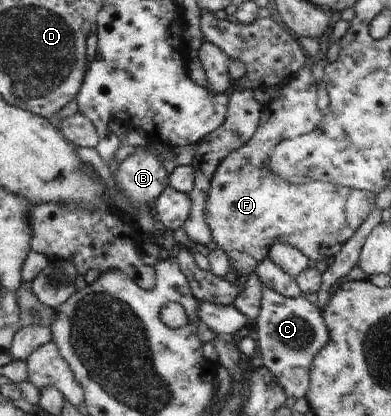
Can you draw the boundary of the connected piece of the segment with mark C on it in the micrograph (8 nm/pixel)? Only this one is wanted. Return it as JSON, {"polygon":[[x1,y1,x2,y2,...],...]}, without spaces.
{"polygon":[[263,286,262,299,261,312,254,322,253,334,258,341,263,366,279,380,287,396,306,398,315,356,331,342,322,309,308,302,304,295,297,298,286,297,269,286]]}

